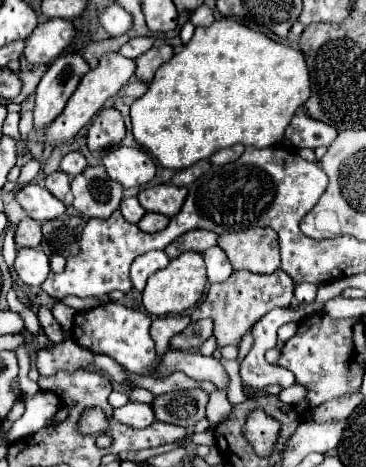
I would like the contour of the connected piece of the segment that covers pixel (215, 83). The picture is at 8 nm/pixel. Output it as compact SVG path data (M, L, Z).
M222 18L210 26L198 26L184 50L174 54L170 62L158 68L154 80L148 86L148 92L132 104L130 120L134 138L164 168L182 170L234 144L254 148L280 144L292 116L308 98L310 78L306 58L300 50L294 50L282 42L274 42L232 18Z

